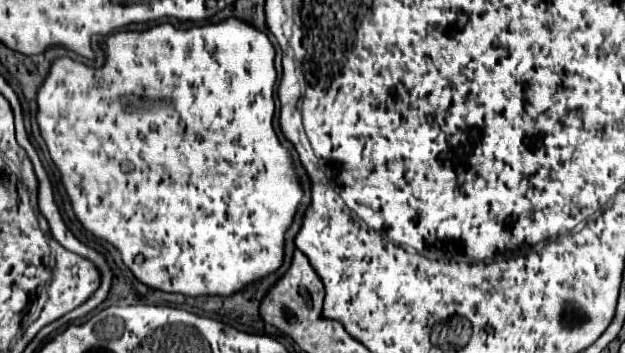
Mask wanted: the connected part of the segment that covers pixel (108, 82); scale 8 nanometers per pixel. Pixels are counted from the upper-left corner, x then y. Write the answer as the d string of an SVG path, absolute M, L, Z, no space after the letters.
M227 18L219 24L193 26L187 30L177 30L173 24L157 24L149 30L127 30L115 32L101 42L105 54L105 64L101 68L87 68L79 60L67 56L55 58L43 84L37 90L37 126L47 144L49 156L61 174L61 182L71 200L71 208L77 220L95 238L107 240L121 254L123 264L133 272L133 276L149 288L161 292L175 292L185 296L233 296L251 282L263 280L275 274L283 266L285 258L285 234L291 228L297 208L303 198L303 186L295 172L293 158L287 148L281 146L275 128L275 48L267 34L259 32L255 26L239 20Z

